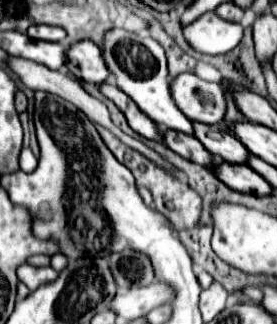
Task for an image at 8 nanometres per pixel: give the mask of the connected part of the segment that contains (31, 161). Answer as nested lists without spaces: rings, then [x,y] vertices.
[[[25,147],[23,151],[21,151],[21,169],[24,172],[30,173],[35,171],[35,167],[38,165],[38,158],[31,153],[31,149],[29,147]]]

